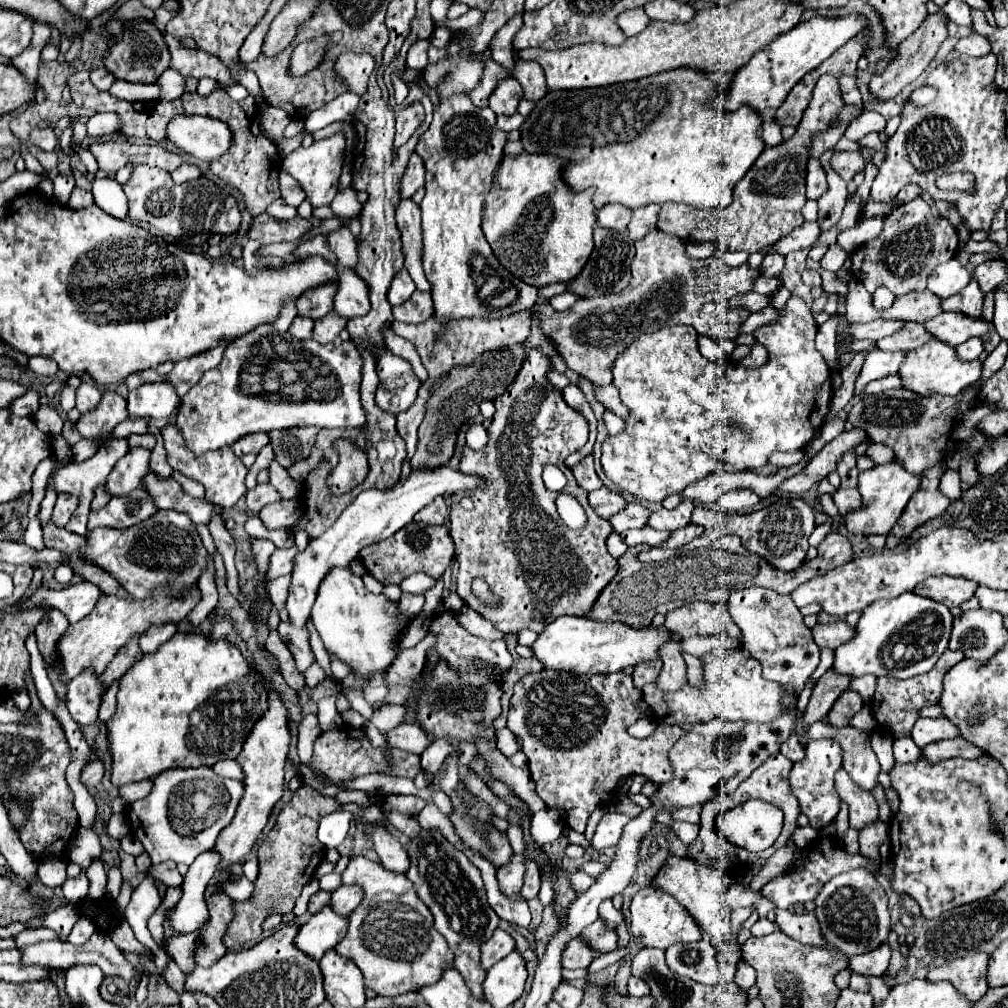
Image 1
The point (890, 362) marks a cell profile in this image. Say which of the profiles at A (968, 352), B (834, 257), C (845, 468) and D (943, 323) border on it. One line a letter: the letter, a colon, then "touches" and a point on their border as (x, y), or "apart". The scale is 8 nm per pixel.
A: apart
B: apart
C: apart
D: apart

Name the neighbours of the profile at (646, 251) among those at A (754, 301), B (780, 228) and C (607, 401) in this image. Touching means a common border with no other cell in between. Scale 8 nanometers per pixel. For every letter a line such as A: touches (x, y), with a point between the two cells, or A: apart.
A: touches (739, 306)
B: touches (671, 234)
C: touches (601, 385)

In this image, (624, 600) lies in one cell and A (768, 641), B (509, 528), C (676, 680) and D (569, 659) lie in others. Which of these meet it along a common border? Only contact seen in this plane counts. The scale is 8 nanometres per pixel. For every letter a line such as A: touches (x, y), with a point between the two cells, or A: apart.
A: touches (757, 586)
B: touches (603, 588)
C: apart
D: touches (616, 621)

